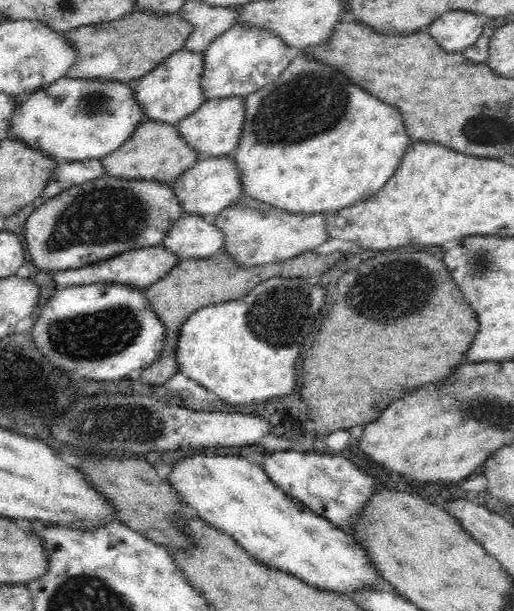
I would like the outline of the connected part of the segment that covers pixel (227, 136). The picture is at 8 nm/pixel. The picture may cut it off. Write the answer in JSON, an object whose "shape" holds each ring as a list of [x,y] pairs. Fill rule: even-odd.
{"shape":[[[229,96],[221,99],[207,99],[196,111],[180,120],[179,128],[186,143],[190,143],[201,157],[228,155],[238,150],[242,140],[242,129],[246,120],[246,98]]]}

